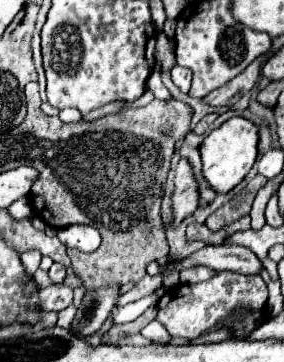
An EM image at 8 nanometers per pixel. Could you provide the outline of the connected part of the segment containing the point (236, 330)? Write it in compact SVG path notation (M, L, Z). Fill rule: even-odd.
M215 272L213 278L207 282L199 284L179 284L175 288L169 288L161 300L159 300L159 314L157 320L165 324L171 336L183 336L183 338L195 338L201 336L205 330L213 328L221 318L225 318L231 310L249 310L251 315L243 320L229 320L224 326L233 331L233 335L238 339L246 338L257 326L261 325L265 317L265 302L268 300L267 284L259 278L253 276L241 276L237 272ZM259 306L259 308L257 308Z

